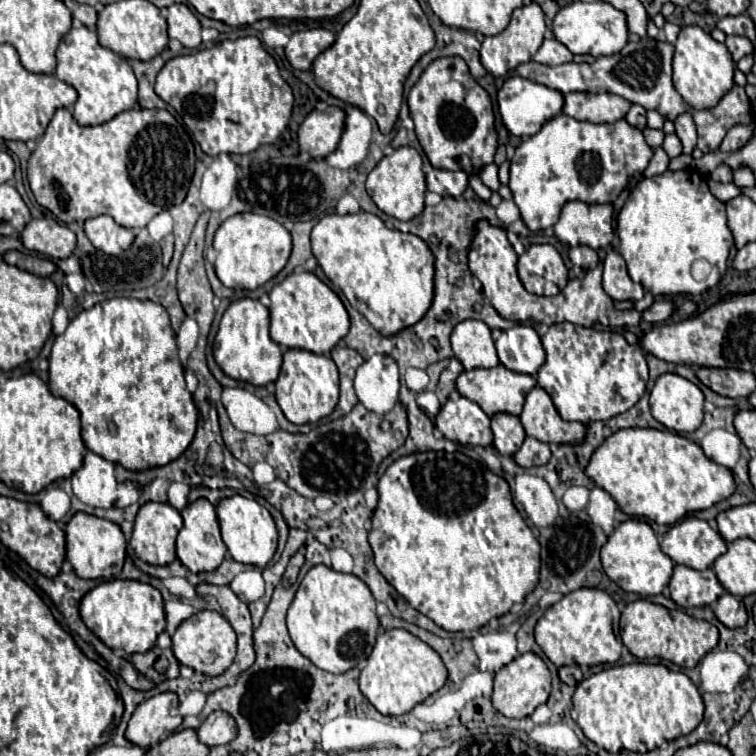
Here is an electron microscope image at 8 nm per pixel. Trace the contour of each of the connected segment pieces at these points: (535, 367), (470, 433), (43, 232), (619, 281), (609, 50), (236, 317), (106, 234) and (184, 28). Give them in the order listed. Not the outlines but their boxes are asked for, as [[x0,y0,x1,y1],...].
[[495,325,545,375],[435,391,493,447],[21,219,77,259],[603,249,639,301],[553,1,629,57],[213,297,283,385],[85,215,135,255],[163,5,201,49]]

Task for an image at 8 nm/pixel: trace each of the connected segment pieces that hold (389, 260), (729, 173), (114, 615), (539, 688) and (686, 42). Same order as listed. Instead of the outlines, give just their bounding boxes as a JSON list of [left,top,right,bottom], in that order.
[[311,211,435,335],[711,165,733,183],[79,579,165,655],[493,653,551,719],[673,27,735,109]]

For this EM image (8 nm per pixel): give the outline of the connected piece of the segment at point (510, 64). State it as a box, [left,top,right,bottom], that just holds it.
[481,1,545,77]

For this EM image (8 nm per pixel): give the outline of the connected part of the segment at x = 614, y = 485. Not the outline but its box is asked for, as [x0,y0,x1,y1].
[585,429,735,525]

